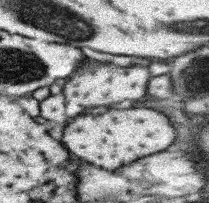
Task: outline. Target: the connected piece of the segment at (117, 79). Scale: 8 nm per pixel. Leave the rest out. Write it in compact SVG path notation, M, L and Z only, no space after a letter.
M85 59L81 63L81 73L75 73L71 77L71 81L65 83L65 107L66 107L66 124L69 121L87 112L94 107L103 107L103 105L111 105L111 103L119 103L119 101L137 101L147 93L147 81L151 79L149 71L133 65L133 67L115 67L115 65L99 65L93 59Z

